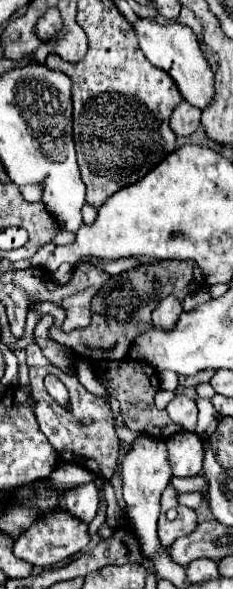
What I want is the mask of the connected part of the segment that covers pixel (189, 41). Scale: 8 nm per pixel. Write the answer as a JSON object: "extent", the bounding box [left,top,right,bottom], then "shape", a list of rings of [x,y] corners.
{"extent":[134,17,214,109],"shape":[[[142,17],[134,23],[134,31],[136,31],[140,49],[144,51],[146,59],[152,65],[164,69],[168,75],[172,75],[178,89],[182,91],[184,101],[188,101],[194,107],[204,109],[212,101],[212,95],[214,95],[214,73],[212,73],[210,65],[206,63],[192,29],[186,25],[180,25],[180,23],[160,25],[148,17]]]}

